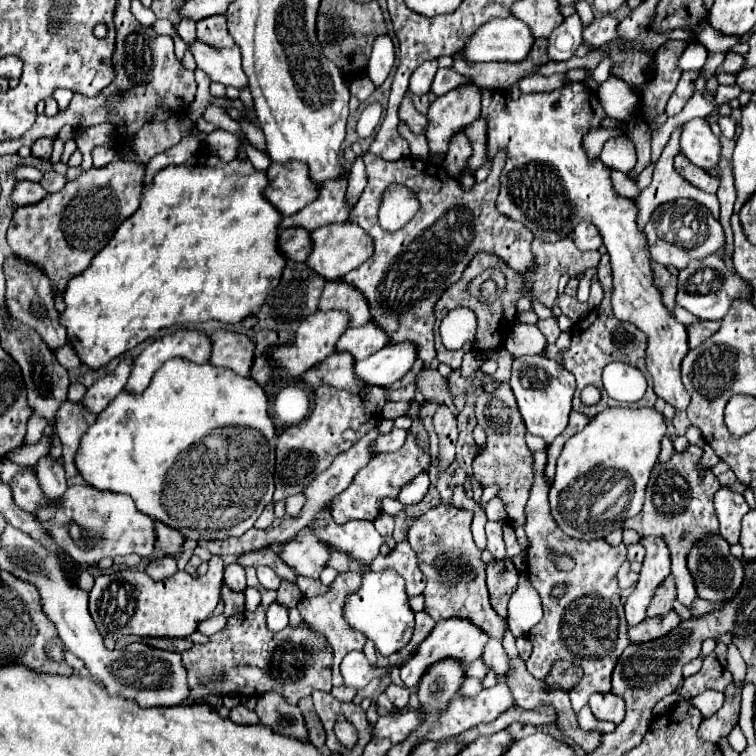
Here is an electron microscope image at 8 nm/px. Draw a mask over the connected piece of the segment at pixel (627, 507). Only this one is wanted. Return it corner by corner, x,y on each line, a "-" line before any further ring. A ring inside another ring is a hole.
608,408
600,412
584,430
574,434
562,448
556,466
556,478
550,488
550,508
556,524
572,538
578,540
600,540
616,528
622,528
622,522
636,516
644,504
644,490
652,472
652,466
658,462
660,440
666,434
666,422
660,412
654,408

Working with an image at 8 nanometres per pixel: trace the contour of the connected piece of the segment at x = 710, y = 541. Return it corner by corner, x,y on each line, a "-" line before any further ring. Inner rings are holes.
710,536
704,542
696,544
692,548
690,556
688,556
688,568
694,576
698,596
704,598
704,600
714,602
718,606
732,600
732,596
736,596
736,592
740,592
740,584
744,582
744,564
742,564
742,560
730,556
730,546
720,536

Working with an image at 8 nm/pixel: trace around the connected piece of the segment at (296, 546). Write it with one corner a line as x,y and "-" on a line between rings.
314,534
294,536
290,542
282,546
278,556
298,576
308,576
308,578
320,578
320,572
328,566
330,560
328,548
320,540
316,540

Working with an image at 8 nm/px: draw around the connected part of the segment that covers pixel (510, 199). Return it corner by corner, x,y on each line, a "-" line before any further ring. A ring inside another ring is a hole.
566,82
554,92
522,94
518,100
512,100
506,90
480,88
480,92
480,118
488,124
488,162
476,170
476,182
488,178
494,154
506,150
502,188
496,200
500,214
522,222
544,242
564,238
578,220
592,222
598,228
612,262
612,312
618,320
636,324
648,336
646,368
654,380
656,396
676,410
686,410
690,396
680,380
680,364
688,354
686,326
668,314
660,290
652,284
648,242
644,232
636,228
638,210
634,200
618,196
610,184
610,168
600,160
588,162
582,148
582,134
598,128
606,116
596,94
582,82

